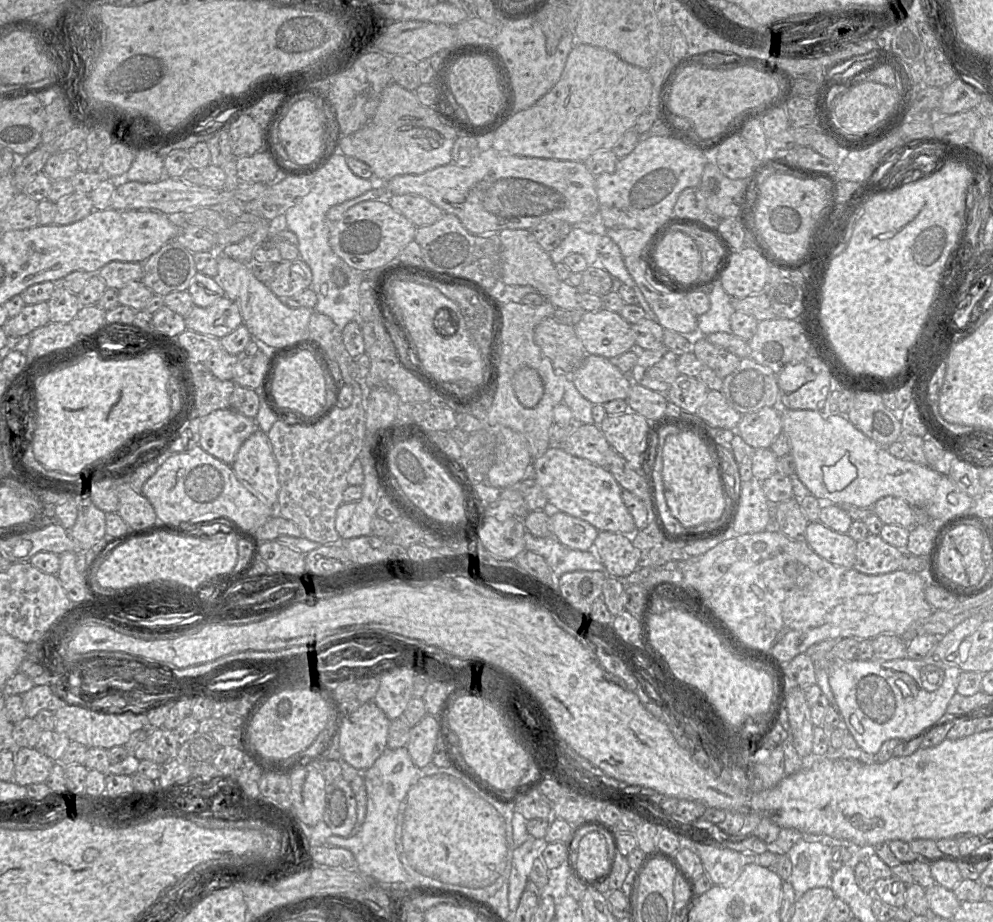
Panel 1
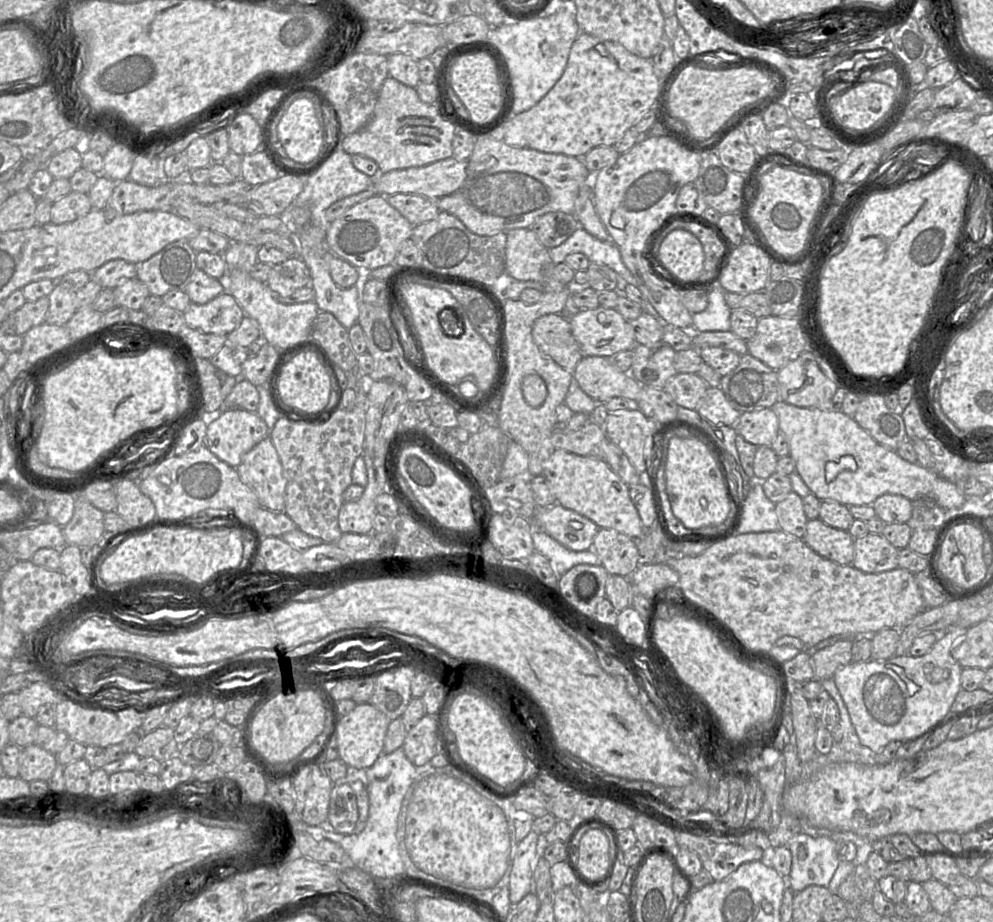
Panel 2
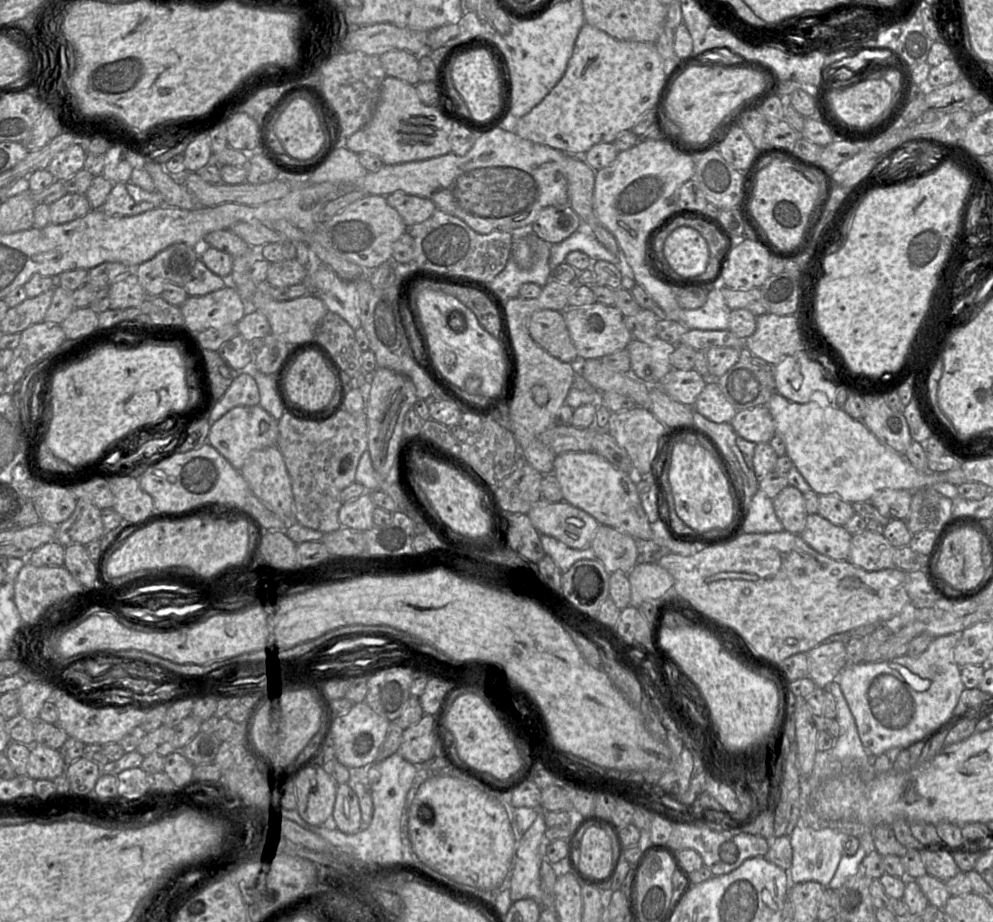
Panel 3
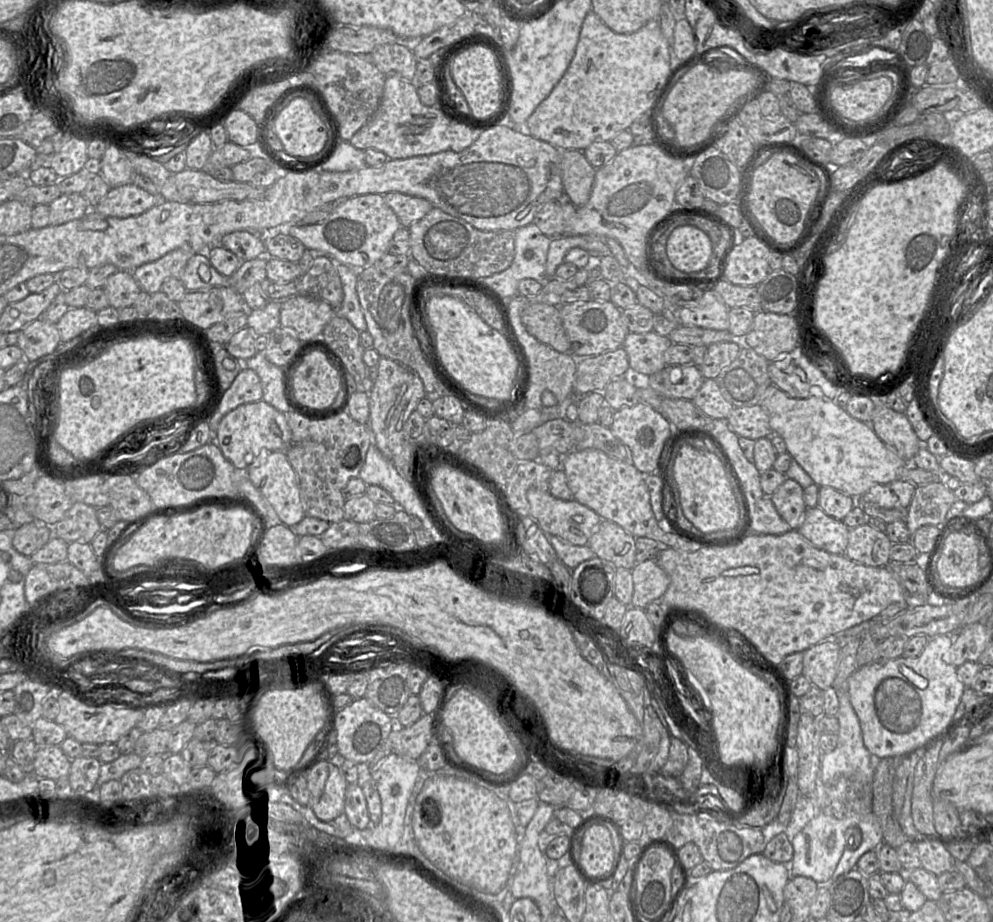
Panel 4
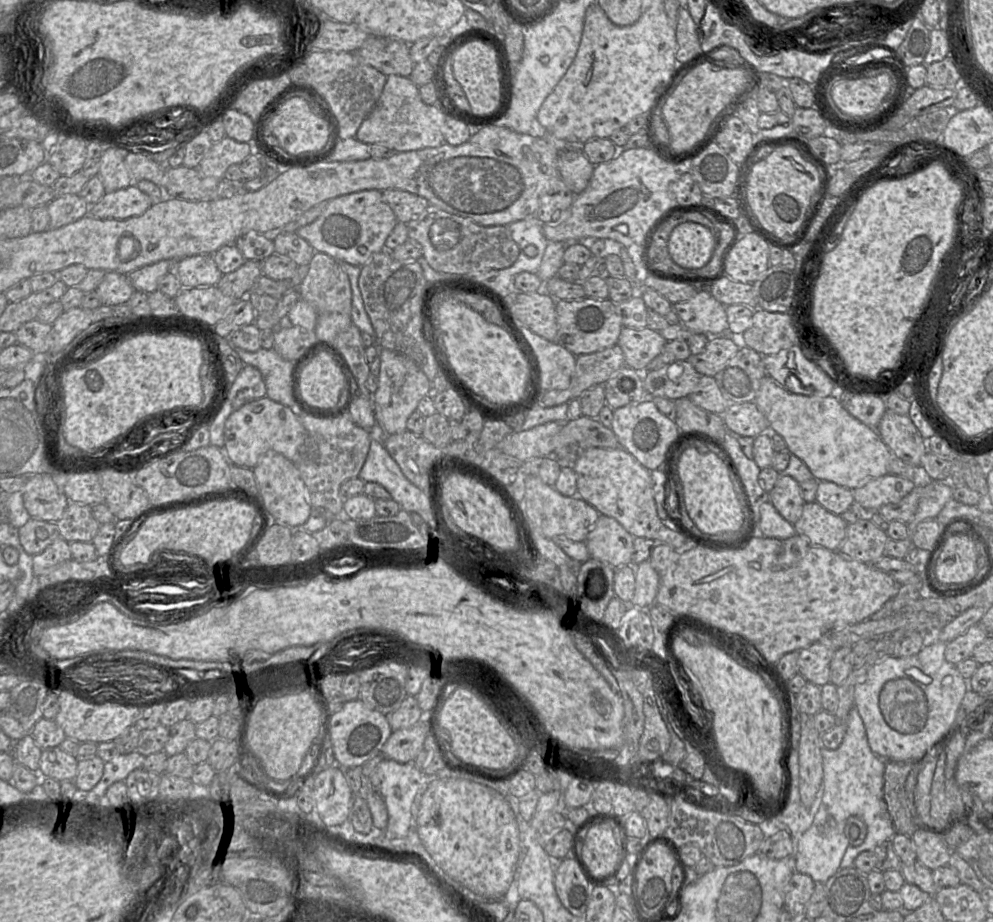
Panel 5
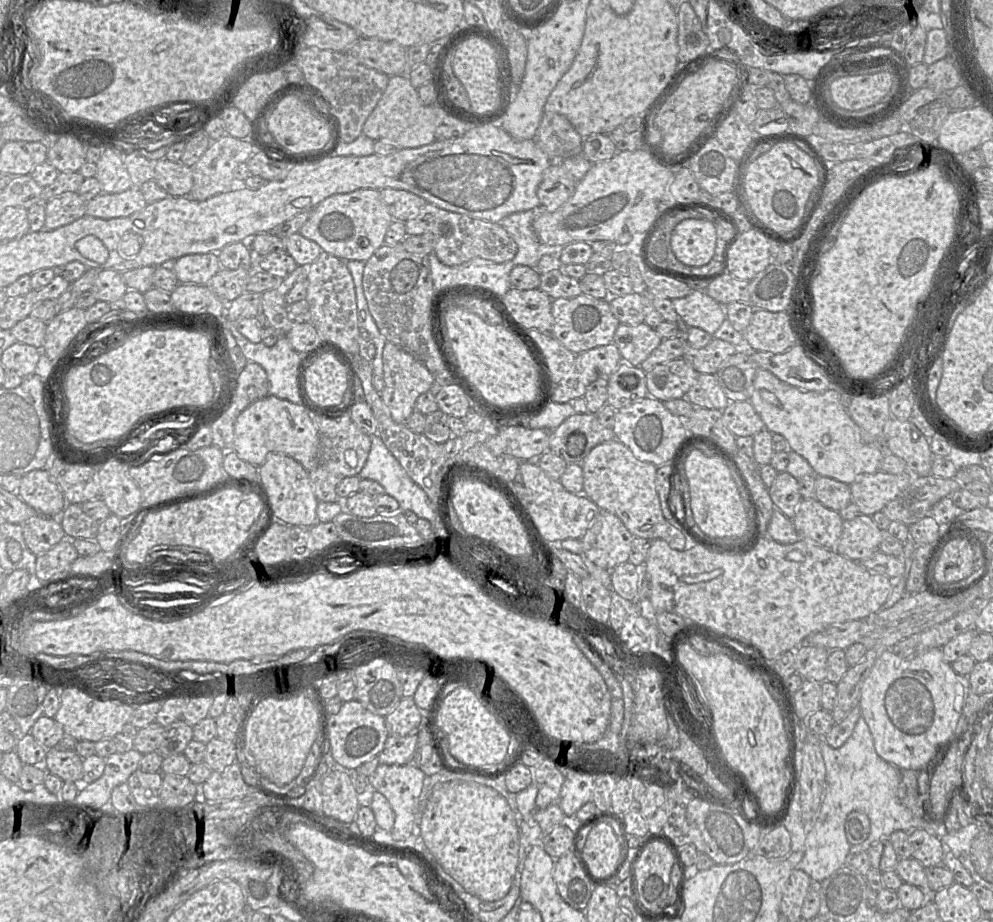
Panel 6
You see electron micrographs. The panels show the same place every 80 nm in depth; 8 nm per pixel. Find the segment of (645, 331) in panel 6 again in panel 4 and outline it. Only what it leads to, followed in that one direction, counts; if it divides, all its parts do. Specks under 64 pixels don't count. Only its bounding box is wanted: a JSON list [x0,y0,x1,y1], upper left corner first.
[623,331,673,378]

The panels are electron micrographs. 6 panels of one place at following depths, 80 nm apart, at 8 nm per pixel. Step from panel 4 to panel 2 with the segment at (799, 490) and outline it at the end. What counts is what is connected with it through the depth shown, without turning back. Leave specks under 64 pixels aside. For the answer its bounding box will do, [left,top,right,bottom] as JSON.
[775,491,808,538]

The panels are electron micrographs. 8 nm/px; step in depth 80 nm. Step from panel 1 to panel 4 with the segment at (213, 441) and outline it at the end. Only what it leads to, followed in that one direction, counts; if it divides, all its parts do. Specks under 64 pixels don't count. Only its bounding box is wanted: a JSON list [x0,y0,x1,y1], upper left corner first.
[215,400,291,471]

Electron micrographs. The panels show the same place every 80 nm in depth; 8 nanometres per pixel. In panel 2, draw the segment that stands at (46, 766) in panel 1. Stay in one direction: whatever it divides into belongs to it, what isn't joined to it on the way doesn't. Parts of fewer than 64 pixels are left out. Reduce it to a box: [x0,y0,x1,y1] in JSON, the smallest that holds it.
[19,744,58,782]

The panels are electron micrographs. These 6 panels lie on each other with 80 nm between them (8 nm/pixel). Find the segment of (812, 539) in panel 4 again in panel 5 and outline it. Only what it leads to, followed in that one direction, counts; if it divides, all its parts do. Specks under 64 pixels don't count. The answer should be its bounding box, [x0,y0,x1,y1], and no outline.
[793,501,848,550]

